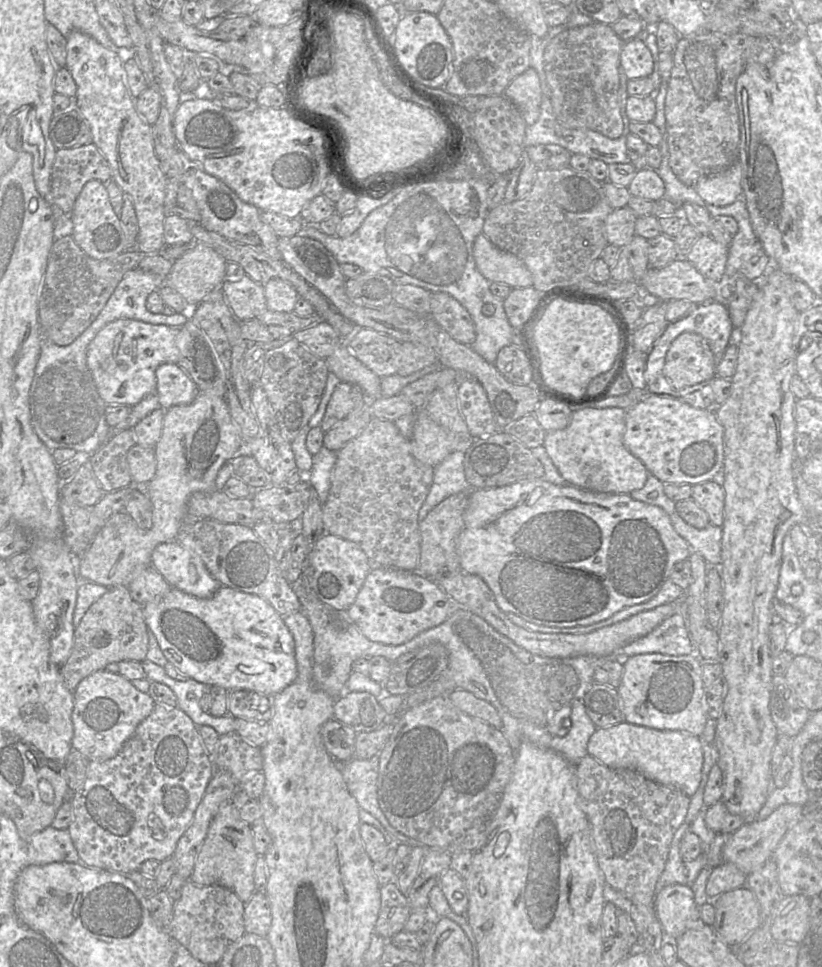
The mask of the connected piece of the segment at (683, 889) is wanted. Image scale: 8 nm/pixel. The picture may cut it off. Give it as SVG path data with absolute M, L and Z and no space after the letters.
M668 885L656 894L656 917L671 940L701 922L699 907L690 885Z

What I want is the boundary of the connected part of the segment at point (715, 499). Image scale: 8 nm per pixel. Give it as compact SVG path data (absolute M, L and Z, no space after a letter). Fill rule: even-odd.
M715 481L692 485L691 498L708 515L710 525L721 527L724 521L725 491Z

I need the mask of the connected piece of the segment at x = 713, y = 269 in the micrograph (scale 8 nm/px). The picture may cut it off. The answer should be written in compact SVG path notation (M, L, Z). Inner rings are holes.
M699 236L685 259L711 282L721 281L728 258L728 247L709 236Z

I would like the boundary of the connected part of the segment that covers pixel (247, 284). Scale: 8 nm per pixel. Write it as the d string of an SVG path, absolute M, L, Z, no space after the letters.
M247 275L234 281L224 281L220 288L231 312L239 321L255 319L268 310L264 286Z

